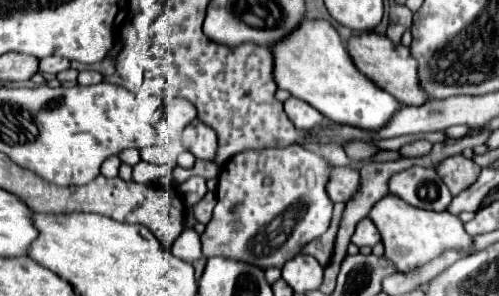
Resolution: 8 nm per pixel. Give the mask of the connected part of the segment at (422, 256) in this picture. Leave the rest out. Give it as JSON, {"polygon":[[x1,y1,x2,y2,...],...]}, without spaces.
{"polygon":[[385,195,379,203,373,205,369,217,381,231,385,257,393,261,397,273,411,273,427,265,429,261,441,257,441,253,445,253,447,249,457,249,457,251,467,251,467,253,473,251,473,237,465,231,457,215,451,215,451,213,419,209,419,207,405,203,403,199,395,195]]}

